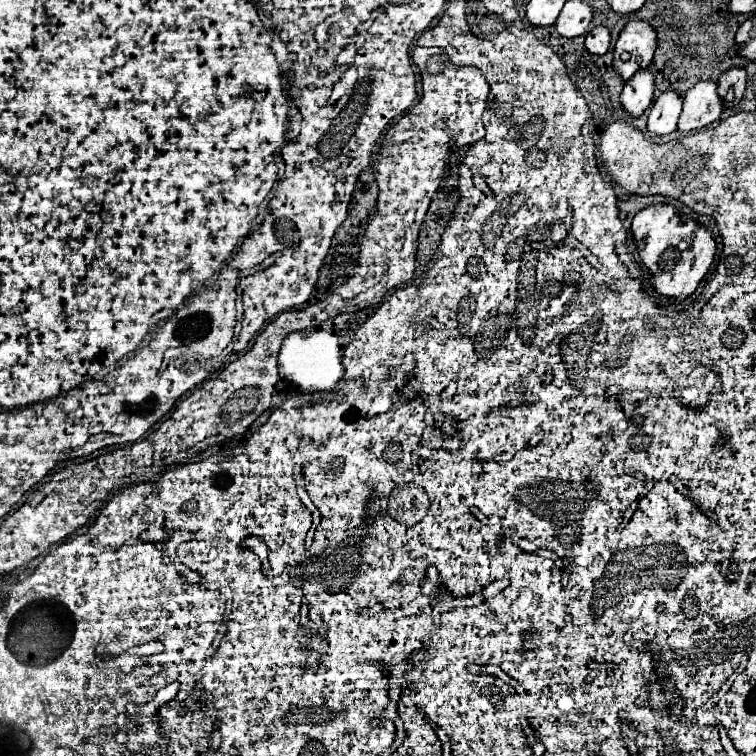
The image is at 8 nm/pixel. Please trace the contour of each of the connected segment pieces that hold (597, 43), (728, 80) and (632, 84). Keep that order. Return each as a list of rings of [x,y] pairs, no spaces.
[[[596,25],[590,29],[590,33],[586,35],[586,49],[590,53],[596,53],[596,55],[604,55],[610,47],[610,29],[604,27],[604,25]]]
[[[732,67],[732,69],[728,69],[728,73],[720,75],[720,79],[718,79],[720,97],[724,97],[730,87],[734,87],[734,101],[730,105],[738,105],[744,95],[744,89],[746,89],[746,69],[744,67]]]
[[[648,67],[626,81],[620,101],[632,117],[638,117],[652,103],[652,95],[654,95],[654,73]]]

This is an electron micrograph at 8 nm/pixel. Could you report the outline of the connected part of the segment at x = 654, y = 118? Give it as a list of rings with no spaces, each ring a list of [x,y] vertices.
[[[672,87],[662,91],[650,107],[648,131],[656,133],[656,135],[672,133],[676,129],[680,111],[682,111],[682,95],[676,93],[676,89],[672,89]]]

